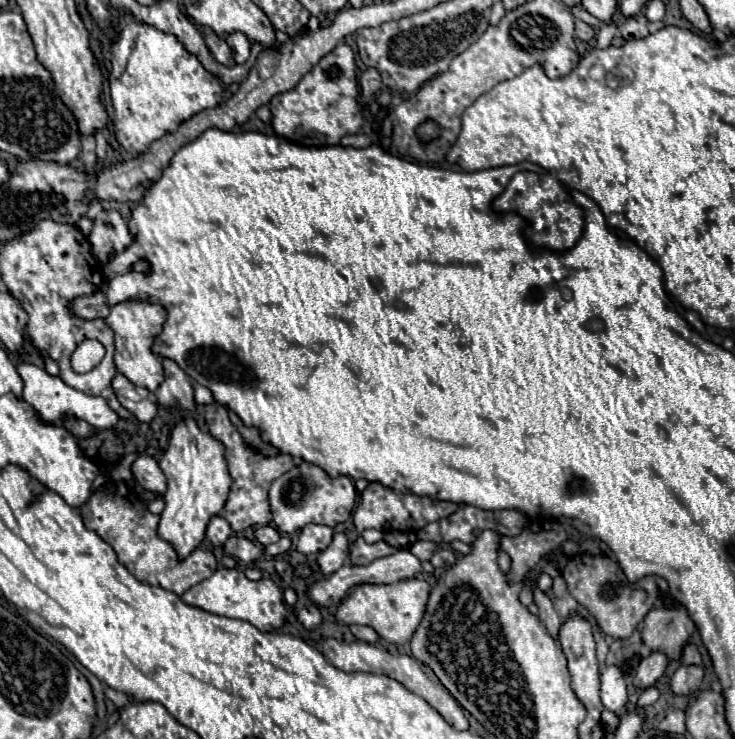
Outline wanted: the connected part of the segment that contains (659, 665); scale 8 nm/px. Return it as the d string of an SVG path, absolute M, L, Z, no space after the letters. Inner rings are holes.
M659 652L649 654L647 658L641 660L641 664L637 668L637 674L633 678L635 688L641 688L641 690L651 688L663 676L665 668L667 668L667 658L663 654L659 654Z

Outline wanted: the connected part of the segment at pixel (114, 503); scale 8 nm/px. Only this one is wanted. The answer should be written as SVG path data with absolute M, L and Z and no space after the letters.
M93 492L91 498L79 508L79 512L85 526L113 546L113 550L119 556L119 562L139 582L159 586L181 596L185 590L199 584L199 580L205 580L217 570L217 560L213 552L205 550L203 546L197 546L185 560L179 560L175 548L167 540L159 538L159 534L155 532L159 524L159 516L151 514L147 504L135 492L133 498L107 494L107 492Z

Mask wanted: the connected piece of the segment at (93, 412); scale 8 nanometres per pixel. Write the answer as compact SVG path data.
M19 362L17 372L19 372L19 376L25 382L25 388L23 388L25 402L31 404L35 408L35 412L41 416L41 420L45 420L45 422L63 424L65 416L75 416L75 418L83 418L93 428L101 430L101 428L113 428L117 424L117 420L119 420L119 416L109 408L109 404L107 404L105 398L101 398L101 396L89 396L89 394L85 394L81 390L75 390L69 384L65 384L59 376L47 374L45 368L37 368L37 366Z

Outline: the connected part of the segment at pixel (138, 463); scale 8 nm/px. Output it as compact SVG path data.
M141 456L133 462L131 466L133 470L133 476L135 480L145 488L145 490L151 490L155 494L165 494L167 490L167 478L165 474L161 472L159 464L155 458L149 458L149 456Z

